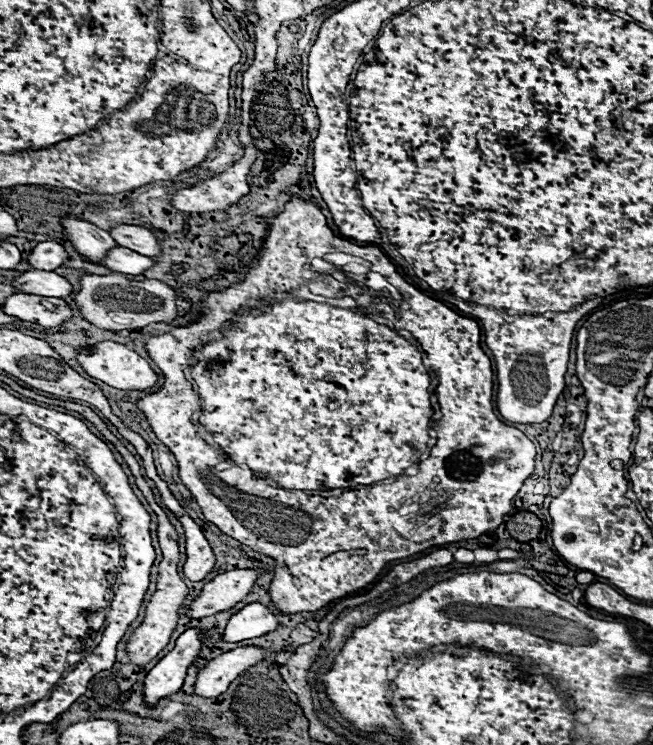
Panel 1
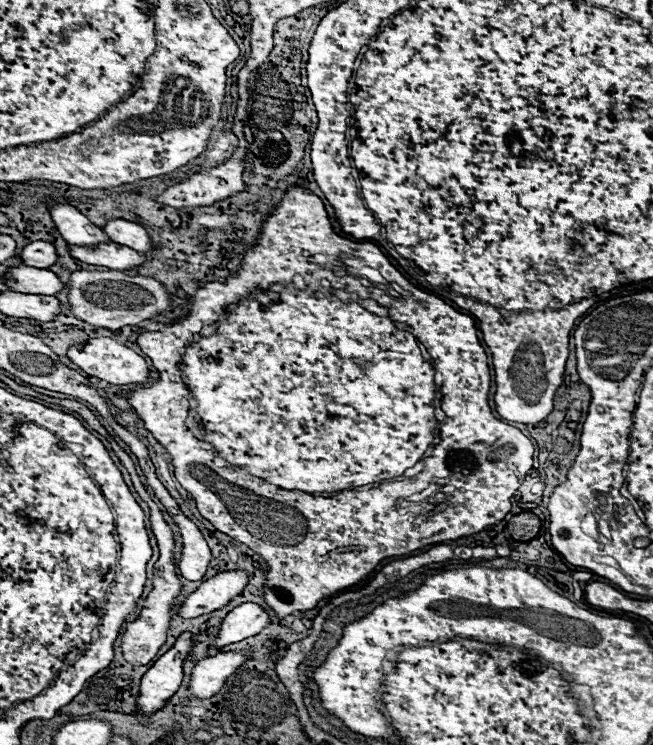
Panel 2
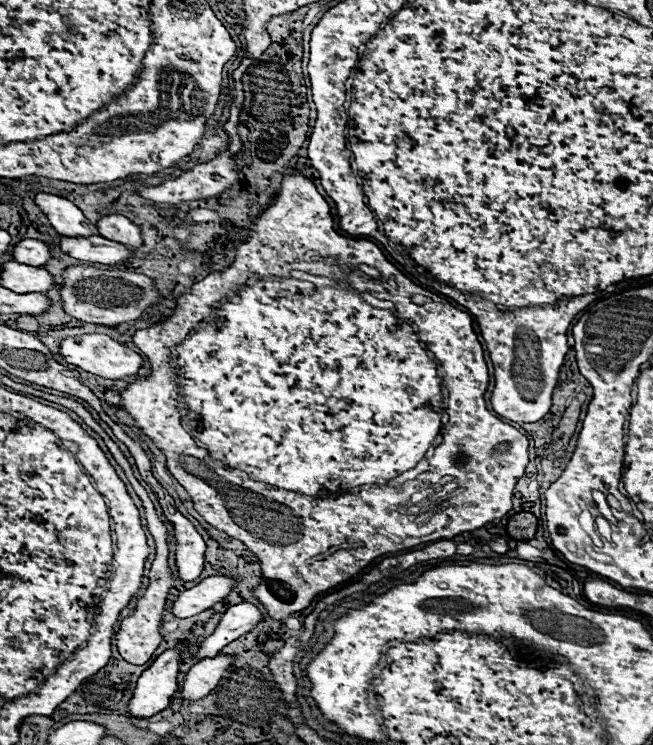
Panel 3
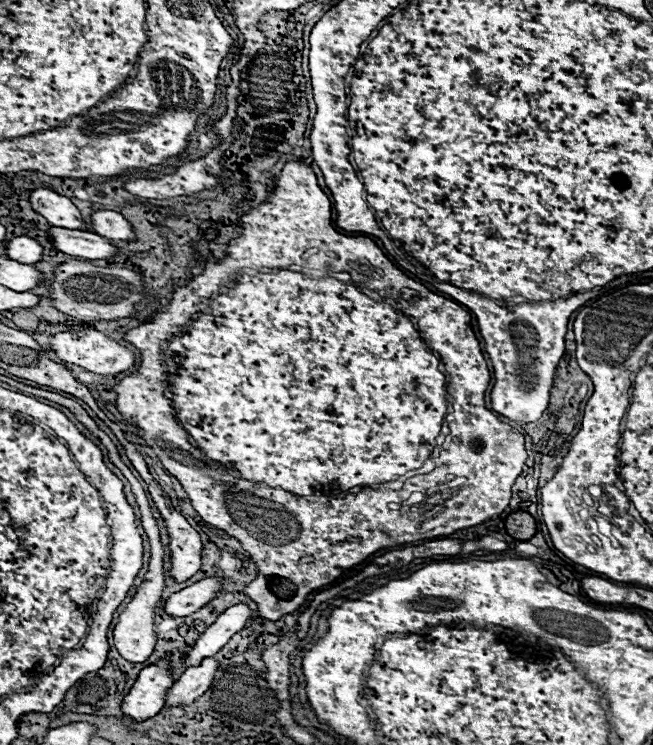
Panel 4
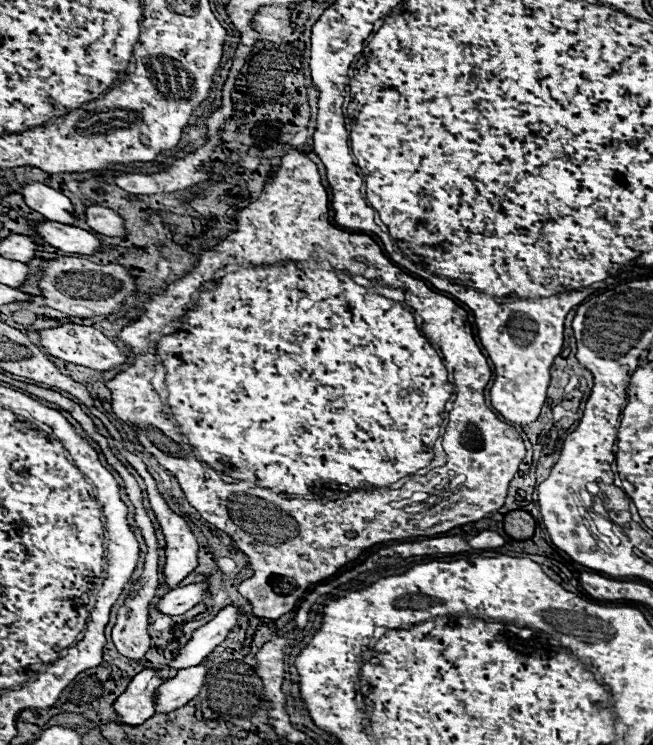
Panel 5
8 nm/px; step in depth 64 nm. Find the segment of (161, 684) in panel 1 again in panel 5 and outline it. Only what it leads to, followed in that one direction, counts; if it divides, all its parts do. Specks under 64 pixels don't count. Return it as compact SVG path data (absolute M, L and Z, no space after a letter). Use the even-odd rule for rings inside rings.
M142 670L132 682L128 684L128 690L124 690L116 702L112 704L118 720L128 726L138 726L146 722L154 712L154 692L164 680L156 676L154 670Z

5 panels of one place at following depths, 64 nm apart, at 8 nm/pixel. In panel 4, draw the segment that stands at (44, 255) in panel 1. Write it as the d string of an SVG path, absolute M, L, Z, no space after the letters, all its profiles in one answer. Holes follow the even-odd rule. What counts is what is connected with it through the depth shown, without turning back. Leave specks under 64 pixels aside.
M16 236L8 240L4 250L8 258L18 260L22 264L36 264L38 260L42 260L42 246L28 236Z

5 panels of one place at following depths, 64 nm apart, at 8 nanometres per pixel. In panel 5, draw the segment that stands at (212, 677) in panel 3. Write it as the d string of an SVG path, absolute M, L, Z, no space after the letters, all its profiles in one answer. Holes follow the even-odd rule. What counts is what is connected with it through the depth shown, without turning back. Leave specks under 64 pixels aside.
M192 666L192 668L182 668L178 674L170 680L166 680L154 694L156 702L156 712L172 712L184 704L188 704L194 696L198 696L204 676L206 676L208 666Z

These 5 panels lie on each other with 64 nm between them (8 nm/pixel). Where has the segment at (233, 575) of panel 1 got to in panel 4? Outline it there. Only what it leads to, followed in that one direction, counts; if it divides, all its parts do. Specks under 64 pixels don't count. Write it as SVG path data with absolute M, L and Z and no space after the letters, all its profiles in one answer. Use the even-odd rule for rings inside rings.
M204 578L198 580L196 584L174 592L166 602L164 602L164 612L170 616L188 616L196 612L198 608L206 606L212 598L216 598L216 592L220 590L222 580L218 578Z

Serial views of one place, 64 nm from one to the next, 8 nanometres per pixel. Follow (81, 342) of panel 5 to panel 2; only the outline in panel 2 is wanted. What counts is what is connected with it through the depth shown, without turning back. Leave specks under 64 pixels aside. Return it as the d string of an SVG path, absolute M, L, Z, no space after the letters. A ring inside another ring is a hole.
M88 338L82 346L70 346L66 356L80 366L88 376L96 376L110 384L146 384L148 382L148 366L142 356L138 356L128 346L112 340L112 338Z

